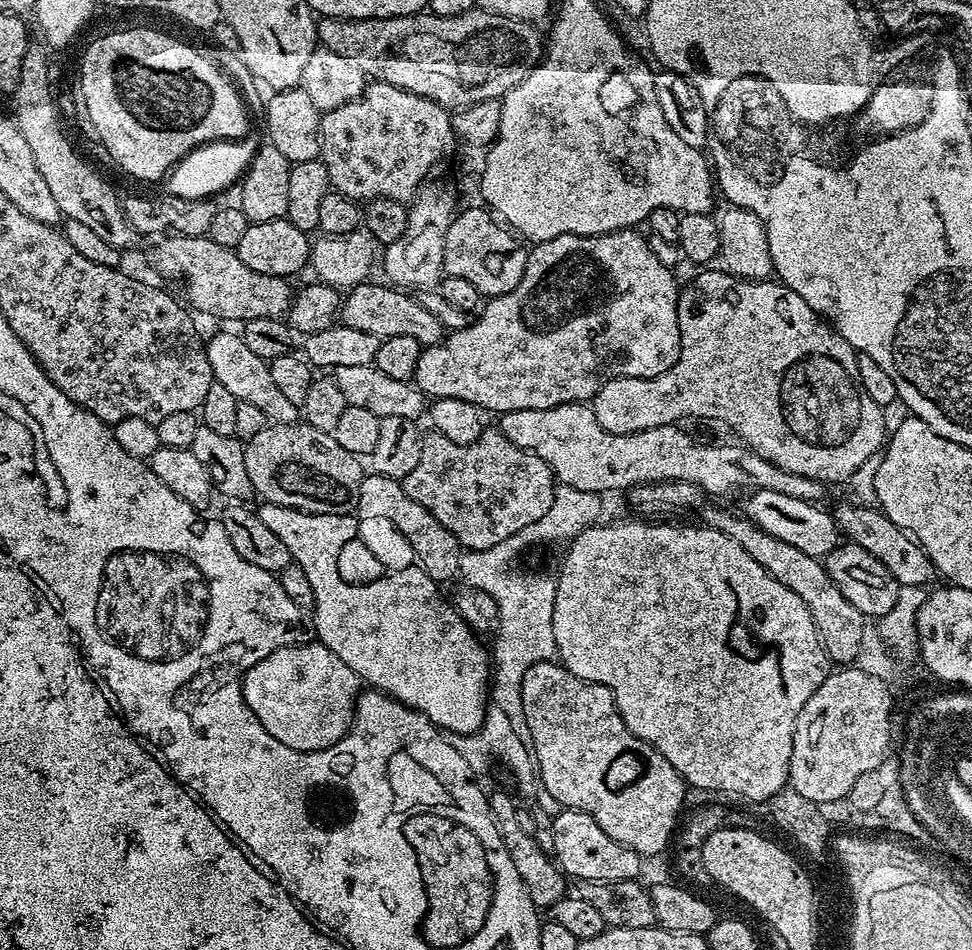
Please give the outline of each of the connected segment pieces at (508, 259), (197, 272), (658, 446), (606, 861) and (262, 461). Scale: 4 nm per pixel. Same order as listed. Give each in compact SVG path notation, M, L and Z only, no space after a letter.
M468 208L465 212L463 209L453 216L452 225L446 230L444 272L454 278L466 278L466 282L474 282L481 297L491 298L514 290L514 286L522 282L528 252L491 211L480 208Z
M169 235L169 240L152 248L152 268L168 280L184 280L183 299L197 313L217 316L220 320L243 322L271 316L280 318L287 313L292 304L294 288L283 276L258 274L236 257L233 249L218 246L212 237Z
M587 403L563 404L546 410L514 410L503 413L499 420L498 430L506 434L514 446L538 454L542 462L552 467L557 481L574 486L574 490L623 493L640 484L690 482L709 497L761 488L813 502L823 501L826 492L825 485L817 480L790 474L766 462L766 458L743 443L703 444L675 423L630 432L627 436L610 434L610 430L598 426L598 418L594 418Z
M560 810L552 816L552 833L554 834L554 857L559 869L565 877L585 880L603 880L605 884L613 884L619 880L634 880L641 874L642 858L634 850L614 842L598 822L585 812Z
M305 422L295 424L269 423L259 434L254 434L244 444L246 458L246 474L250 474L252 491L261 501L278 506L293 508L299 512L310 514L342 514L347 516L356 512L358 490L366 475L361 457L350 454L350 450L342 450L331 432L323 432Z

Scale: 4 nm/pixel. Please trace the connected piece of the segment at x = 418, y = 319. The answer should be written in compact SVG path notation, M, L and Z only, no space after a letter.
M372 283L355 284L347 289L340 302L339 323L354 330L363 330L366 334L374 334L381 340L418 338L421 346L431 346L439 344L444 339L446 330L442 322L438 322L438 318L434 318L434 314L430 314L430 310L426 310L426 306L422 306L415 295L387 283L384 283L385 285Z

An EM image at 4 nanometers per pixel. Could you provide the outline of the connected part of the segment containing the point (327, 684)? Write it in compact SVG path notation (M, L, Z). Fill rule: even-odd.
M317 640L304 643L280 647L266 658L260 659L250 670L243 673L241 688L244 701L272 737L299 752L317 752L338 743L348 731L351 731L356 706L360 700L362 681L342 658L325 644Z

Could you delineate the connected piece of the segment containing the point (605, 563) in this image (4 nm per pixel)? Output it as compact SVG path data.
M608 524L605 528L600 527L585 528L583 532L578 532L571 537L570 543L567 545L567 547L569 546L568 553L565 554L564 561L560 564L560 576L555 577L554 642L558 642L559 663L563 664L566 670L570 670L570 674L574 674L586 682L606 686L606 690L610 690L610 694L614 698L616 709L620 711L620 717L624 719L629 730L638 738L642 738L642 742L646 742L651 748L658 750L658 754L662 754L662 758L666 758L666 762L670 762L670 766L674 766L674 770L678 770L685 785L692 787L693 784L694 787L705 788L708 792L729 792L730 795L741 796L744 800L761 800L761 802L771 800L774 794L781 792L788 784L788 767L790 766L790 754L792 753L798 714L802 710L802 706L806 706L806 702L814 694L814 690L818 690L818 686L822 686L822 682L828 677L830 671L829 658L820 644L814 626L814 618L810 618L810 610L806 610L806 602L802 602L802 598L798 598L798 594L794 594L794 590L782 586L782 582L778 582L778 578L774 578L769 572L762 570L762 566L758 566L758 562L754 562L754 558L750 558L750 554L746 554L746 550L742 550L742 546L738 546L738 542L734 542L734 538L726 538L726 534L713 528L707 526L679 528L676 524Z

